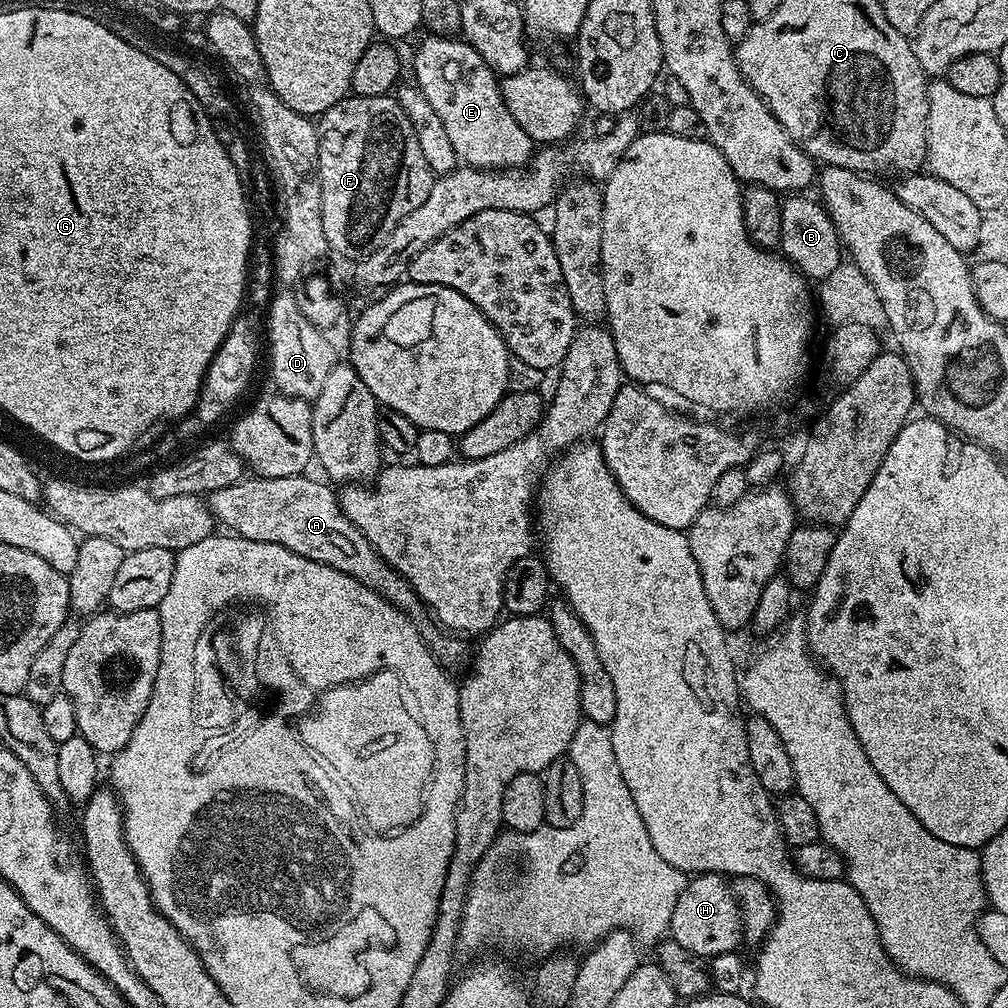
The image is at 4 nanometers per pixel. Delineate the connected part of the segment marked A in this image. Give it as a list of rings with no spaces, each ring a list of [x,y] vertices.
[[[308,474],[290,478],[245,478],[222,490],[207,493],[206,503],[217,525],[225,524],[231,535],[254,542],[281,544],[286,550],[294,550],[294,554],[302,554],[302,558],[342,570],[342,574],[350,574],[350,578],[373,588],[379,596],[386,598],[386,602],[412,619],[420,629],[421,638],[445,665],[458,663],[464,656],[465,641],[441,630],[431,619],[424,620],[426,609],[414,589],[377,554],[374,546],[370,546],[366,534],[346,518],[340,508],[339,495],[320,480],[311,480]]]

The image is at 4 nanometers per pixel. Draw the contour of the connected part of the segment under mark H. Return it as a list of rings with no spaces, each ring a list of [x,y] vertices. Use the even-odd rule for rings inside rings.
[[[701,872],[693,875],[688,885],[678,894],[674,914],[666,922],[670,939],[682,950],[701,958],[737,951],[742,944],[740,906],[731,883],[719,872]]]

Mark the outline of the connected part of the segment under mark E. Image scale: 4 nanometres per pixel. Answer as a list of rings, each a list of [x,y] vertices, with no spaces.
[[[431,34],[425,37],[417,46],[416,57],[412,60],[412,68],[416,71],[414,83],[426,102],[434,106],[438,118],[442,118],[457,157],[473,168],[515,170],[527,165],[534,155],[534,141],[526,134],[526,130],[522,130],[522,126],[518,126],[518,122],[514,122],[514,114],[510,114],[500,93],[500,81],[496,73],[490,70],[490,66],[486,66],[482,54],[478,54],[478,50],[474,50],[474,46],[470,46],[462,38]]]

